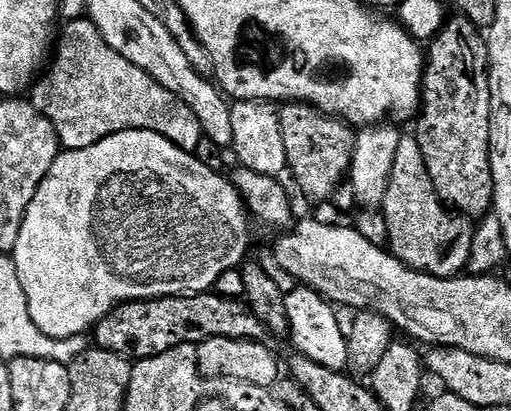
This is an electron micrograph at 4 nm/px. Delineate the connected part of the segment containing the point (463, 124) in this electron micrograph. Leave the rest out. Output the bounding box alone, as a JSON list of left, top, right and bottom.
[415,16,493,220]

